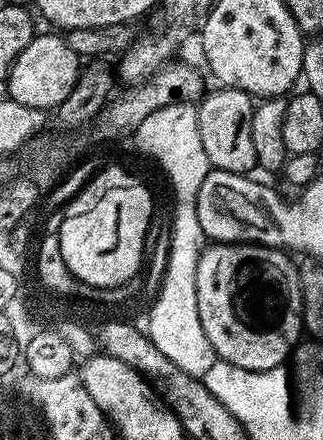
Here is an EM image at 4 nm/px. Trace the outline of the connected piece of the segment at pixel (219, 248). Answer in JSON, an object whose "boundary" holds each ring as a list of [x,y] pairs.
{"boundary":[[[211,242],[209,245],[203,246],[202,256],[196,265],[196,305],[200,309],[200,325],[204,325],[204,333],[208,337],[208,341],[212,341],[212,349],[220,359],[228,361],[232,365],[240,365],[240,369],[267,371],[281,367],[294,354],[300,343],[298,338],[303,338],[304,332],[302,329],[302,298],[298,280],[299,268],[296,263],[294,267],[293,261],[289,258],[293,259],[285,250],[277,247],[259,247],[256,243]]]}

